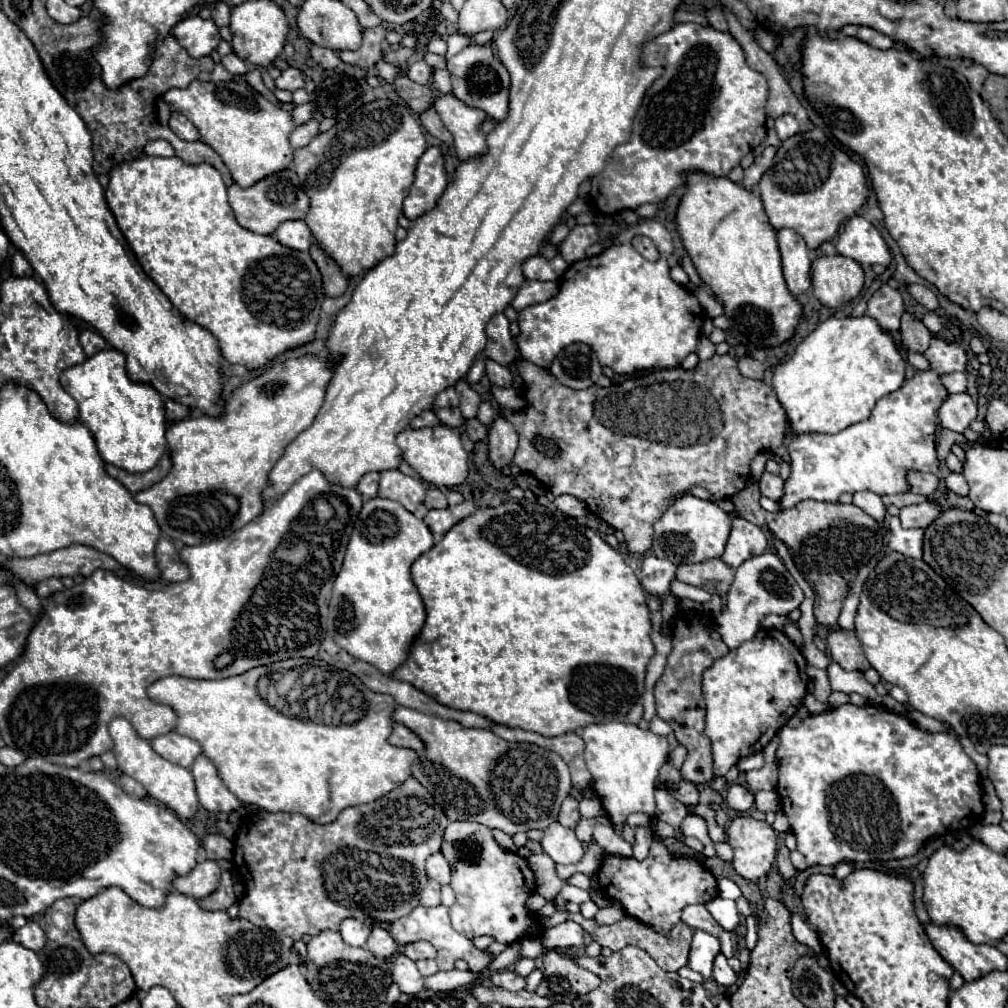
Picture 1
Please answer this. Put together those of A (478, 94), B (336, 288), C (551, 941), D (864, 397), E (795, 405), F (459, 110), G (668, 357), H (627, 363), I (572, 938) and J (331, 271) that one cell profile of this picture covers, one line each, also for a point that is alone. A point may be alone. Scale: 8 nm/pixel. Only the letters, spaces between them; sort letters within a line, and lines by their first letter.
A
B J
C I
D E
F
G H

